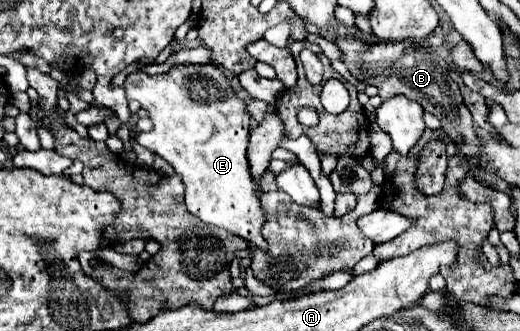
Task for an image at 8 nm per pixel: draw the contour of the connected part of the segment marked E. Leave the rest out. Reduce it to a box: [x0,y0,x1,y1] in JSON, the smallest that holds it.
[123,63,267,249]

